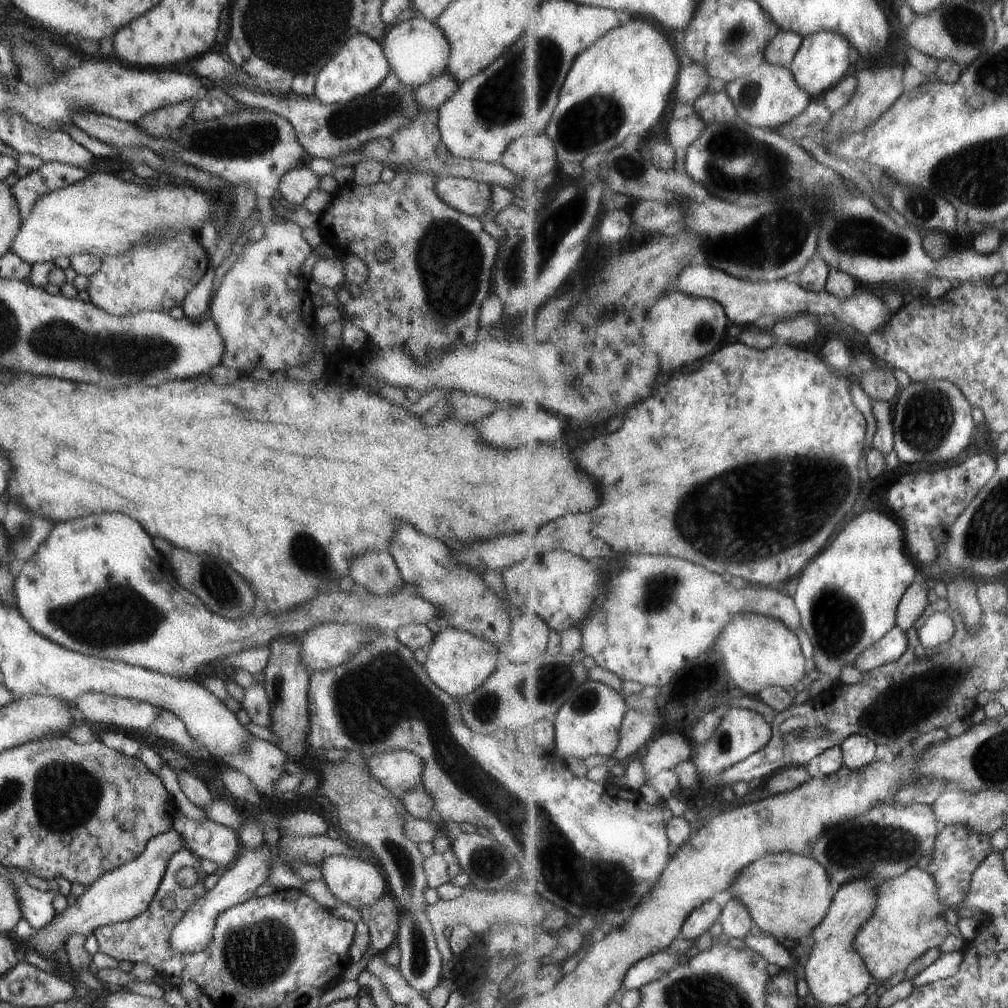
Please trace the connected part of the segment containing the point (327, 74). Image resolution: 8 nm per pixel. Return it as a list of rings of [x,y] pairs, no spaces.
[[[355,34],[324,65],[324,68],[315,74],[314,95],[324,104],[342,104],[356,100],[376,90],[378,85],[388,78],[390,71],[382,45],[365,34]]]

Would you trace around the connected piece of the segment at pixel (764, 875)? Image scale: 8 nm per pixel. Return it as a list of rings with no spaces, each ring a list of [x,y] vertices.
[[[780,853],[766,856],[748,867],[730,892],[748,906],[757,931],[782,942],[787,939],[799,941],[813,935],[828,918],[828,912],[835,903],[836,891],[837,885],[826,864],[820,864],[820,860],[814,860],[811,855]]]

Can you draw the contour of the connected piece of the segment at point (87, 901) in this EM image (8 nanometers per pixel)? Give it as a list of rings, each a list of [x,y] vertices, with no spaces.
[[[173,828],[168,832],[158,834],[148,841],[144,852],[132,862],[114,868],[112,872],[98,878],[92,886],[85,887],[84,894],[78,897],[74,906],[69,906],[60,914],[55,916],[44,928],[37,929],[34,936],[23,944],[23,947],[32,946],[39,955],[53,958],[56,952],[65,946],[68,934],[89,936],[100,926],[121,923],[136,918],[141,912],[148,908],[162,875],[168,866],[168,861],[175,852],[184,848],[182,836]]]

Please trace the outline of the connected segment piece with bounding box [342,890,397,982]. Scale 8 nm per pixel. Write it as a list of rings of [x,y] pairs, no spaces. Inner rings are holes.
[[[388,890],[372,908],[360,908],[359,911],[361,920],[368,926],[370,943],[362,958],[350,964],[343,975],[342,982],[358,980],[360,973],[367,969],[372,956],[385,952],[396,939],[396,898]]]

